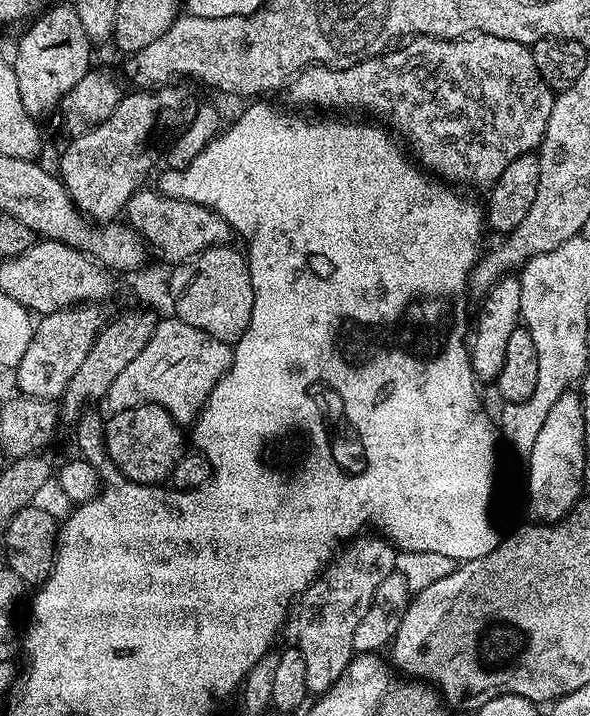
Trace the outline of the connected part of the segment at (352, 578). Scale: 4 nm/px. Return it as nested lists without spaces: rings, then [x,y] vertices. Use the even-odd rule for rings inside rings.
[[[353,539],[321,571],[299,601],[294,644],[300,649],[302,658],[306,658],[309,693],[329,692],[334,682],[342,678],[354,655],[354,630],[358,630],[358,622],[362,622],[366,610],[370,610],[370,602],[374,602],[374,594],[378,594],[378,586],[386,582],[391,572],[397,571],[398,552],[387,539],[364,539]]]

